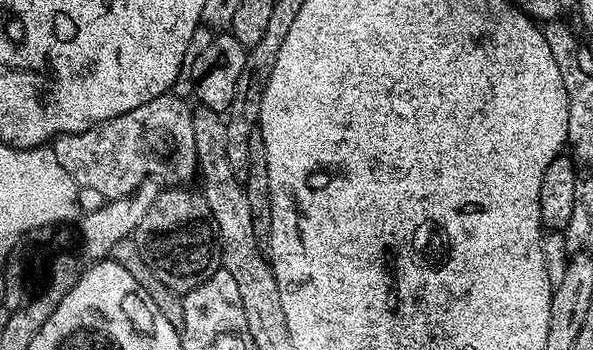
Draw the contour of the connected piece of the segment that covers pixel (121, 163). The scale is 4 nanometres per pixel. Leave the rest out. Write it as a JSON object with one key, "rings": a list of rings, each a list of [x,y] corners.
{"rings":[[[165,95],[158,99],[150,99],[150,103],[142,103],[142,107],[134,107],[134,111],[126,111],[126,115],[118,115],[114,119],[106,119],[102,123],[98,123],[94,127],[90,127],[86,131],[81,133],[67,133],[61,137],[55,138],[51,142],[50,148],[54,151],[54,155],[58,159],[58,163],[62,163],[62,167],[66,169],[68,174],[74,178],[77,186],[81,190],[89,189],[92,193],[97,193],[98,196],[104,197],[100,199],[111,199],[113,197],[128,197],[130,194],[138,188],[141,181],[145,180],[149,175],[156,175],[160,168],[164,165],[164,160],[172,153],[172,177],[173,182],[176,183],[188,183],[191,177],[197,176],[198,170],[196,168],[196,148],[194,147],[194,127],[192,126],[192,109],[190,108],[187,100],[180,100],[173,95]]]}

